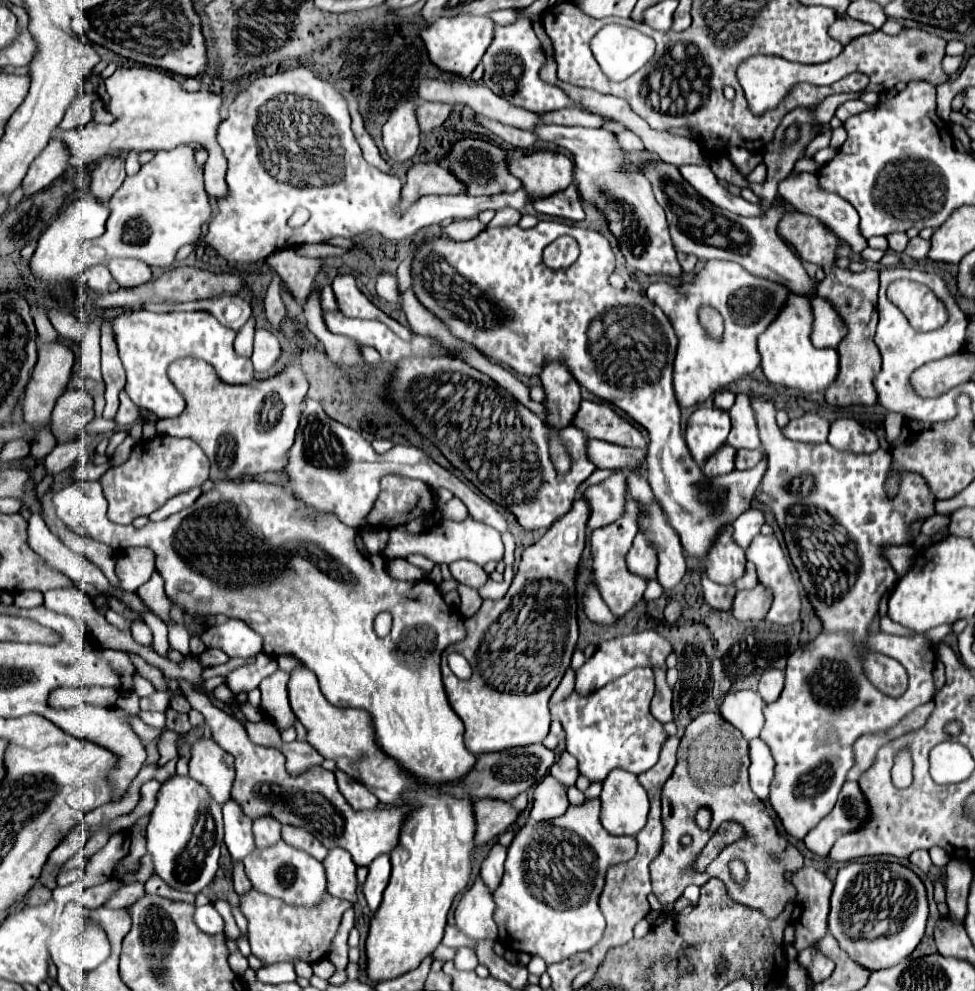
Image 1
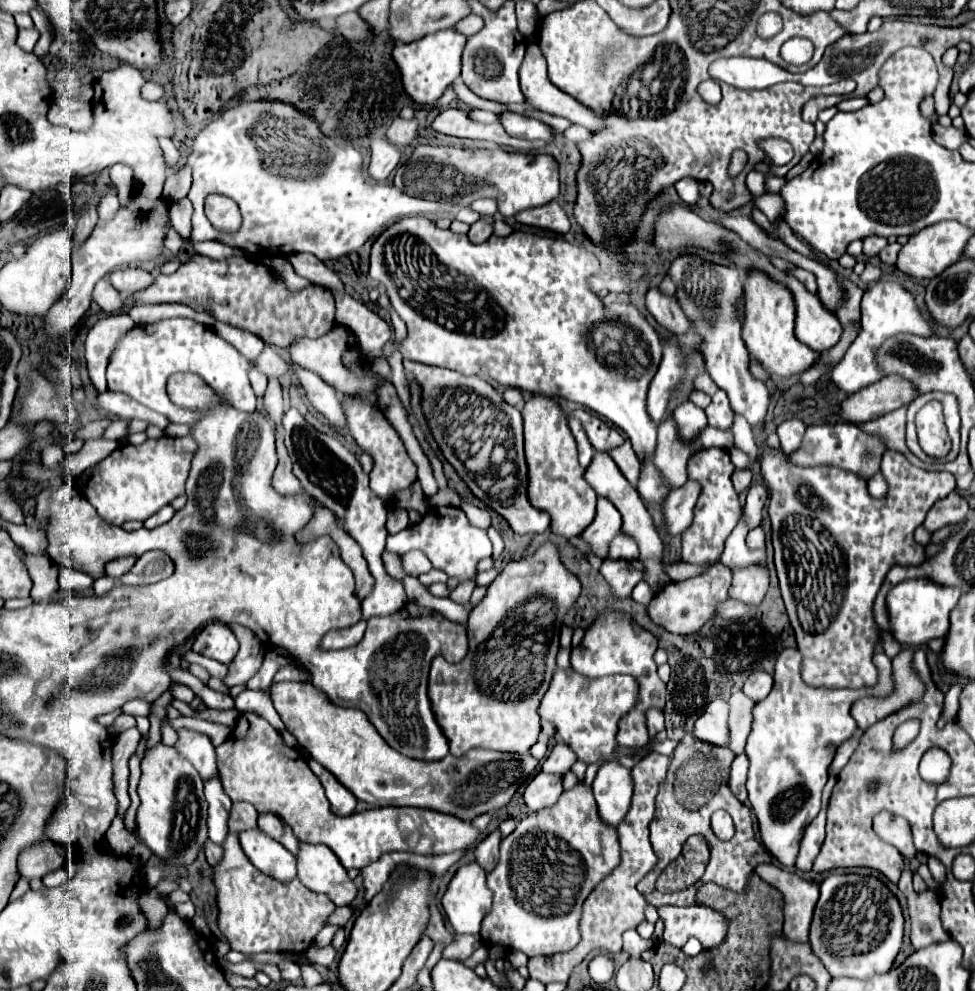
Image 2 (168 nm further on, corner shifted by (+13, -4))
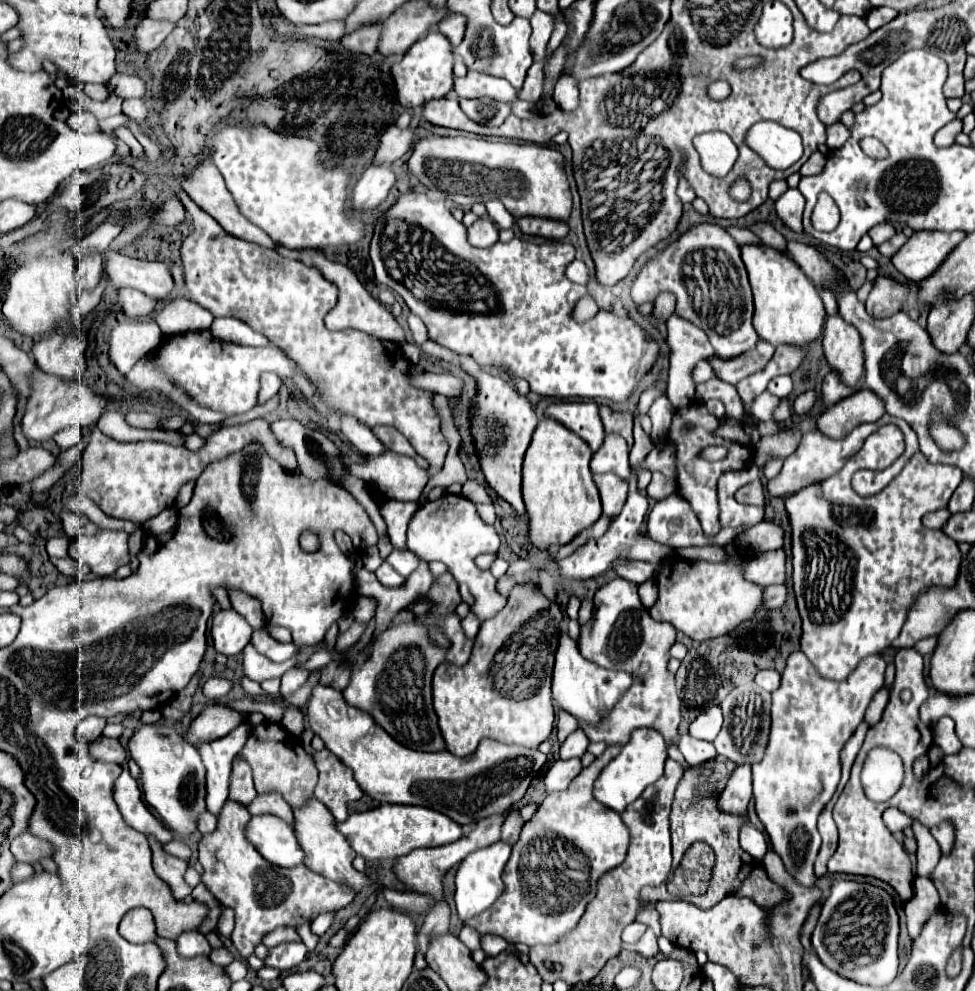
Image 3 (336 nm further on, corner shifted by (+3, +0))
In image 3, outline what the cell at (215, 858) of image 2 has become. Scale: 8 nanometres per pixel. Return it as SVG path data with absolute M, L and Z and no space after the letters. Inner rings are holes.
M202 814L202 818L198 818L198 830L202 832L202 834L208 834L208 832L214 832L214 828L216 828L216 818L214 818L214 814Z

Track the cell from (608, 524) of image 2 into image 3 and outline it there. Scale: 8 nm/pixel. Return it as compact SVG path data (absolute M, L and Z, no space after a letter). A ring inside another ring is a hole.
M594 474L594 484L600 490L602 508L606 516L618 516L628 496L628 482L622 482L616 474Z

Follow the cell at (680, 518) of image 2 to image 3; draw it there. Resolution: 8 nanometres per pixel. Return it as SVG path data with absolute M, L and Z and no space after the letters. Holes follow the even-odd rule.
M672 494L660 502L656 502L656 506L650 510L648 514L648 520L646 520L646 538L658 542L658 544L664 544L664 546L670 546L672 550L678 550L678 548L686 548L686 546L708 546L708 544L714 544L714 546L724 546L728 542L732 542L740 534L744 533L748 529L747 526L740 528L722 528L717 538L706 538L706 534L702 534L702 526L698 526L698 518L696 514L692 512L690 504L680 498L678 494Z

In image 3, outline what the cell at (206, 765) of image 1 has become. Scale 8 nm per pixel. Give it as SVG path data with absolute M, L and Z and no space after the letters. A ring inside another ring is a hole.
M206 704L204 710L192 722L190 730L184 734L184 738L194 744L212 742L212 740L218 740L218 738L230 734L246 718L248 718L248 714L238 712L234 708L220 706L220 704Z

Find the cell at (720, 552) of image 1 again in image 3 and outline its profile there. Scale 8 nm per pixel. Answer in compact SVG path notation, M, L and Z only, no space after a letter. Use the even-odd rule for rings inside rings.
M692 402L692 406L688 406L686 410L676 410L670 430L668 430L668 440L674 444L676 448L676 468L678 468L678 494L682 494L682 498L686 498L690 502L690 508L694 510L694 514L698 514L698 520L706 532L706 536L714 536L720 530L718 524L718 492L716 492L716 482L720 478L722 472L726 470L742 470L746 466L746 462L752 462L752 448L748 444L740 444L734 440L724 440L718 434L714 434L714 430L718 428L718 418L712 416L706 406L702 402ZM686 424L694 424L694 430L686 430ZM708 444L728 444L730 454L728 458L724 458L722 462L704 462L700 458L700 450Z

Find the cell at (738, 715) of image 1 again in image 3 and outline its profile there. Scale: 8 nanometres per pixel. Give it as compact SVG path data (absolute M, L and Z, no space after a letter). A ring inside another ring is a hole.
M712 706L712 708L708 708L706 712L698 714L698 716L690 722L688 734L690 734L692 738L712 742L720 728L722 728L722 710L720 710L720 706Z

